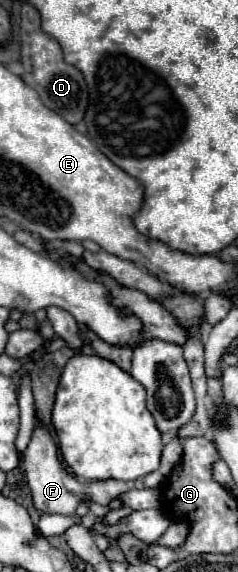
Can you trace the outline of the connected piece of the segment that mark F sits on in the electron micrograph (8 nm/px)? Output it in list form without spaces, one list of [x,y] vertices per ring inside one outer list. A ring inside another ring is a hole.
[[[36,427],[32,441],[28,449],[24,451],[24,461],[22,461],[22,471],[28,483],[28,489],[32,493],[32,503],[38,513],[60,513],[60,515],[74,515],[76,507],[86,499],[82,493],[82,483],[70,475],[64,465],[58,459],[58,449],[56,443],[52,441],[50,433],[44,427]]]

